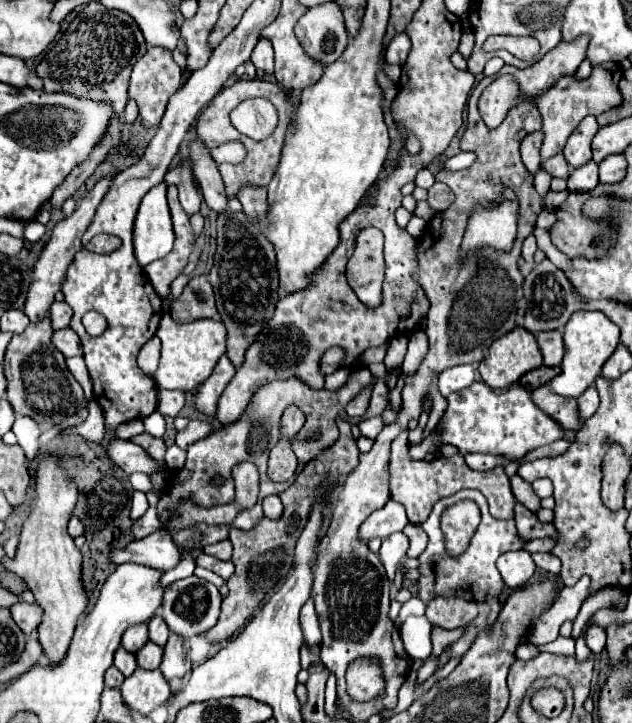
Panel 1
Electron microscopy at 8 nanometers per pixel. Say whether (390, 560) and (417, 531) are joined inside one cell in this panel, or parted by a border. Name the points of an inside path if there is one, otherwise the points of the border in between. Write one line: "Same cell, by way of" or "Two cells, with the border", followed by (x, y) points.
Two cells, with the border (403, 531), (403, 534), (405, 534), (406, 539), (409, 539), (409, 549), (406, 549), (406, 557)

